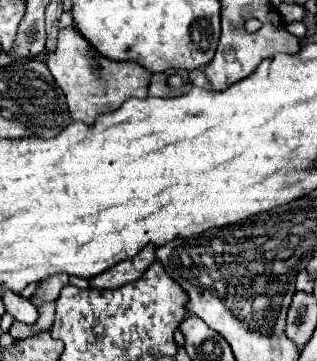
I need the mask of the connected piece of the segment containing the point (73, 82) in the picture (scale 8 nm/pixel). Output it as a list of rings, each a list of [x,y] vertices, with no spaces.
[[[75,26],[59,30],[57,48],[55,52],[45,52],[43,62],[55,78],[57,86],[63,90],[71,118],[85,124],[93,124],[99,114],[115,112],[131,96],[147,96],[151,78],[151,72],[147,68],[139,66],[137,62],[117,62],[105,58],[85,40],[85,36]]]

